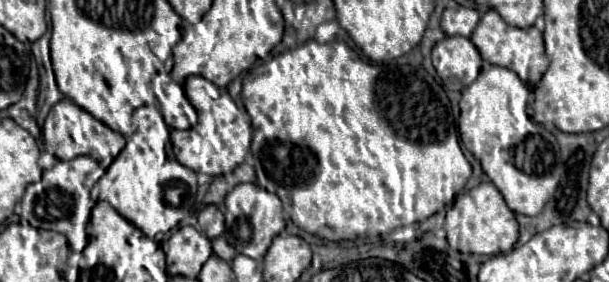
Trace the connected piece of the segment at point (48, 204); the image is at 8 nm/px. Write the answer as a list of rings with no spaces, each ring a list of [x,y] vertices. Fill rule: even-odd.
[[[74,157],[72,161],[57,158],[57,162],[50,171],[44,170],[38,183],[26,187],[26,193],[22,197],[22,217],[32,227],[64,233],[72,251],[82,251],[88,243],[86,225],[95,204],[90,197],[90,190],[104,175],[104,169],[90,157]]]

